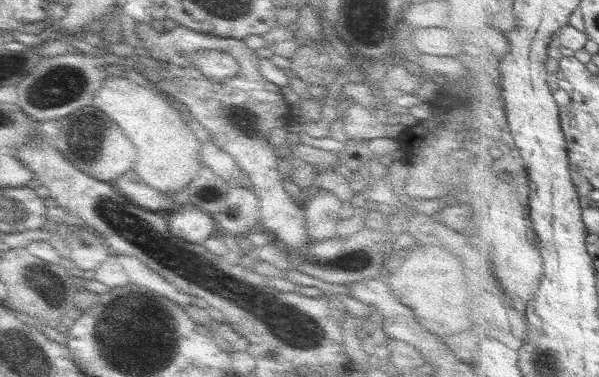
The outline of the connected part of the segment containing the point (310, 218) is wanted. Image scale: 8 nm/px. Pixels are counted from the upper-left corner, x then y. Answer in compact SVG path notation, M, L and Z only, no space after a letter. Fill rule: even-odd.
M315 190L305 207L305 224L312 241L336 237L338 224L347 214L347 206L328 190Z

